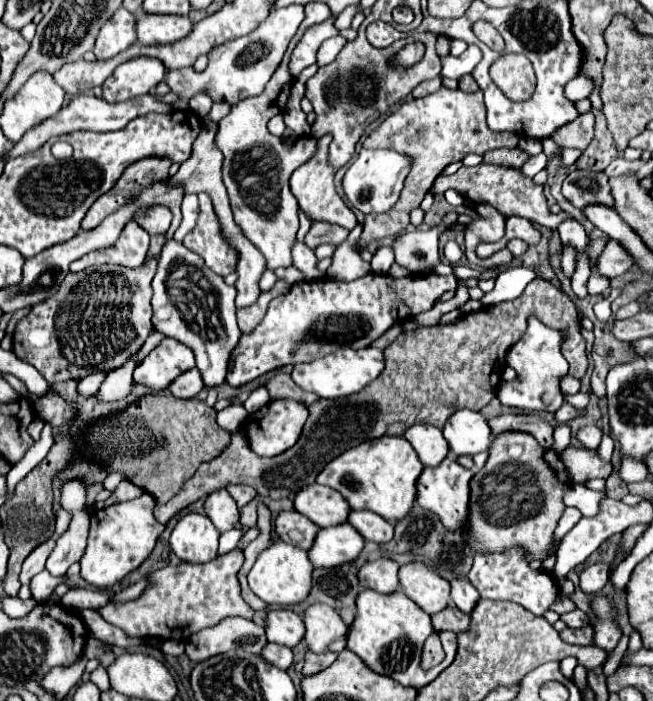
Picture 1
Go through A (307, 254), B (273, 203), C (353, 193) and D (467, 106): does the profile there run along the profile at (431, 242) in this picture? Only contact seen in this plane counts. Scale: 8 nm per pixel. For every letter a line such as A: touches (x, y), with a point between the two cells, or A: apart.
A: apart
B: apart
C: apart
D: touches (400, 234)

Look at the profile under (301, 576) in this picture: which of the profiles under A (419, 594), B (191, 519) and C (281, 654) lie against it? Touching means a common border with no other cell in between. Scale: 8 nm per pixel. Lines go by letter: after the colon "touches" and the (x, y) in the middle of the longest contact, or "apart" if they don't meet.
A: apart
B: apart
C: apart

